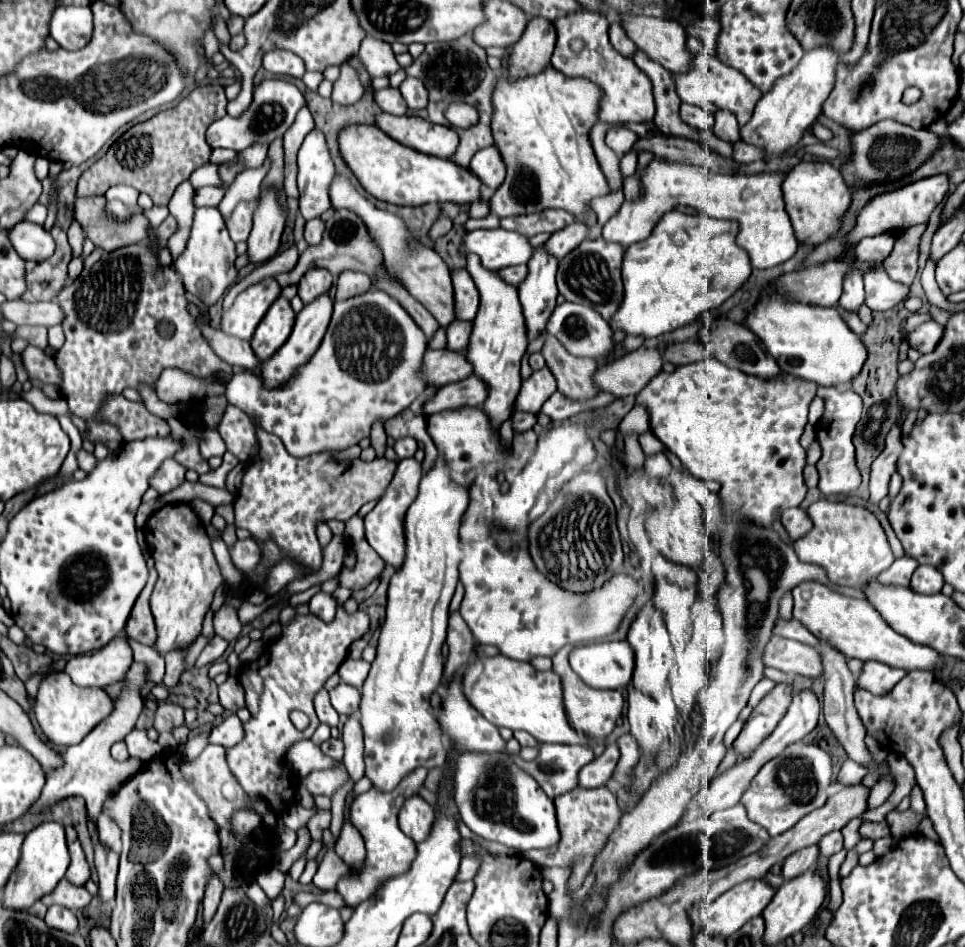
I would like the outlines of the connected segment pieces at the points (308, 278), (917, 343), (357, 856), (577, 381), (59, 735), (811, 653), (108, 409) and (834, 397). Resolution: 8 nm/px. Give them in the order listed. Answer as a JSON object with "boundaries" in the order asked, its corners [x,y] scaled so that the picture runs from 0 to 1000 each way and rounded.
{"boundaries":[[[[322,283],[322,287],[314,289],[314,296],[310,296],[308,304],[310,304],[312,317],[316,321],[320,321],[331,310],[341,308],[343,300],[345,300],[345,291],[343,291],[343,287],[339,287],[339,283]]],[[[956,340],[946,351],[942,351],[940,361],[944,367],[952,370],[954,374],[961,374],[961,372],[967,372],[975,355],[977,355],[977,344],[973,344],[971,340]]],[[[362,868],[355,870],[355,876],[353,876],[353,883],[347,891],[347,898],[355,906],[355,910],[360,914],[364,914],[366,919],[376,917],[378,891],[376,891],[376,885],[372,883],[372,876],[366,870],[362,870]]],[[[567,353],[567,361],[563,365],[563,376],[567,386],[577,399],[579,414],[590,418],[592,422],[612,422],[619,418],[617,405],[612,405],[612,397],[617,397],[617,389],[621,386],[612,378],[598,378],[590,374],[577,357]]],[[[55,710],[45,716],[36,737],[36,758],[57,788],[82,786],[103,762],[117,752],[117,739],[105,727],[82,727],[67,710]]],[[[801,672],[793,684],[791,699],[799,705],[828,712],[834,716],[853,714],[851,691],[847,684],[836,680],[828,680],[824,676],[816,676],[809,672]]],[[[117,418],[115,422],[107,422],[103,439],[107,439],[107,444],[123,452],[127,467],[175,458],[175,450],[169,441],[159,439],[146,424],[136,424],[127,418]]],[[[847,410],[847,418],[855,424],[855,437],[847,446],[847,465],[853,473],[853,482],[847,488],[849,496],[849,517],[855,524],[874,524],[888,517],[892,511],[892,501],[886,492],[886,473],[884,473],[884,456],[892,441],[892,422],[884,412],[867,412],[867,410]]]]}

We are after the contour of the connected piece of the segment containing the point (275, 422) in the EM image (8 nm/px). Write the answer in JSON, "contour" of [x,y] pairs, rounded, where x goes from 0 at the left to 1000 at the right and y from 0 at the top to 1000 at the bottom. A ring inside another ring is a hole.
{"contour":[[[384,304],[382,308],[364,317],[347,319],[343,342],[331,363],[308,397],[289,410],[275,410],[273,397],[260,391],[250,391],[235,403],[235,424],[250,431],[256,439],[264,441],[266,450],[291,463],[297,477],[304,482],[320,482],[339,475],[355,475],[372,469],[384,458],[389,446],[401,446],[411,439],[442,410],[438,397],[434,397],[434,384],[438,384],[438,372],[442,372],[442,357],[418,323],[401,313],[397,306]]]}

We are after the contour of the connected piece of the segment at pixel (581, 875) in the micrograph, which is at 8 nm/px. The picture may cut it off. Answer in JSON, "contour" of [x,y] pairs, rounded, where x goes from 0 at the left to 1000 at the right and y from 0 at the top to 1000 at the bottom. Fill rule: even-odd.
{"contour":[[[600,830],[592,836],[585,836],[583,841],[575,843],[575,860],[577,860],[577,870],[579,870],[579,881],[581,881],[579,891],[575,891],[571,895],[563,895],[563,898],[550,898],[550,900],[544,900],[542,904],[559,917],[594,914],[592,917],[594,921],[588,929],[588,940],[594,942],[596,938],[600,938],[600,933],[604,933],[608,921],[612,919],[617,904],[629,889],[631,881],[639,874],[646,857],[641,853],[639,841],[629,830],[621,830],[621,832],[612,832],[612,834]]]}

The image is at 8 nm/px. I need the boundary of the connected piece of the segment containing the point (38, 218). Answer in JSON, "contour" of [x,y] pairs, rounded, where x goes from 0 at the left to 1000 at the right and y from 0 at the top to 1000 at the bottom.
{"contour":[[[36,215],[32,222],[28,222],[28,228],[26,228],[26,232],[40,234],[40,237],[45,237],[47,230],[49,230],[49,222],[47,222],[47,218],[42,218],[42,215]]]}

